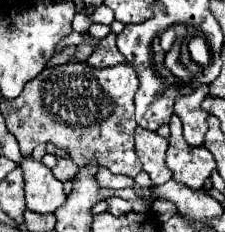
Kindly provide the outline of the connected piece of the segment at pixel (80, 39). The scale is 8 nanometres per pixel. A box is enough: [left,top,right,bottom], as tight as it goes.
[55,32,89,52]

